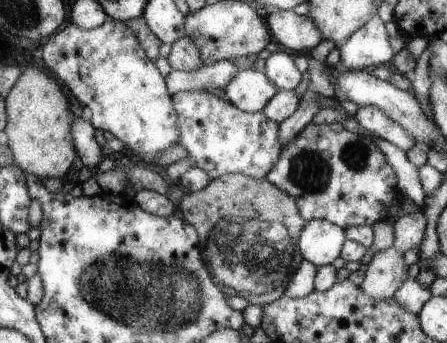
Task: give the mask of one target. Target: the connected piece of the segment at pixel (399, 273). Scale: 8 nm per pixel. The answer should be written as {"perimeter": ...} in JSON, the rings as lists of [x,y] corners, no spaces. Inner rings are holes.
{"perimeter":[[[392,245],[380,253],[374,254],[366,269],[361,289],[376,301],[393,297],[408,279],[406,263],[398,249]]]}

